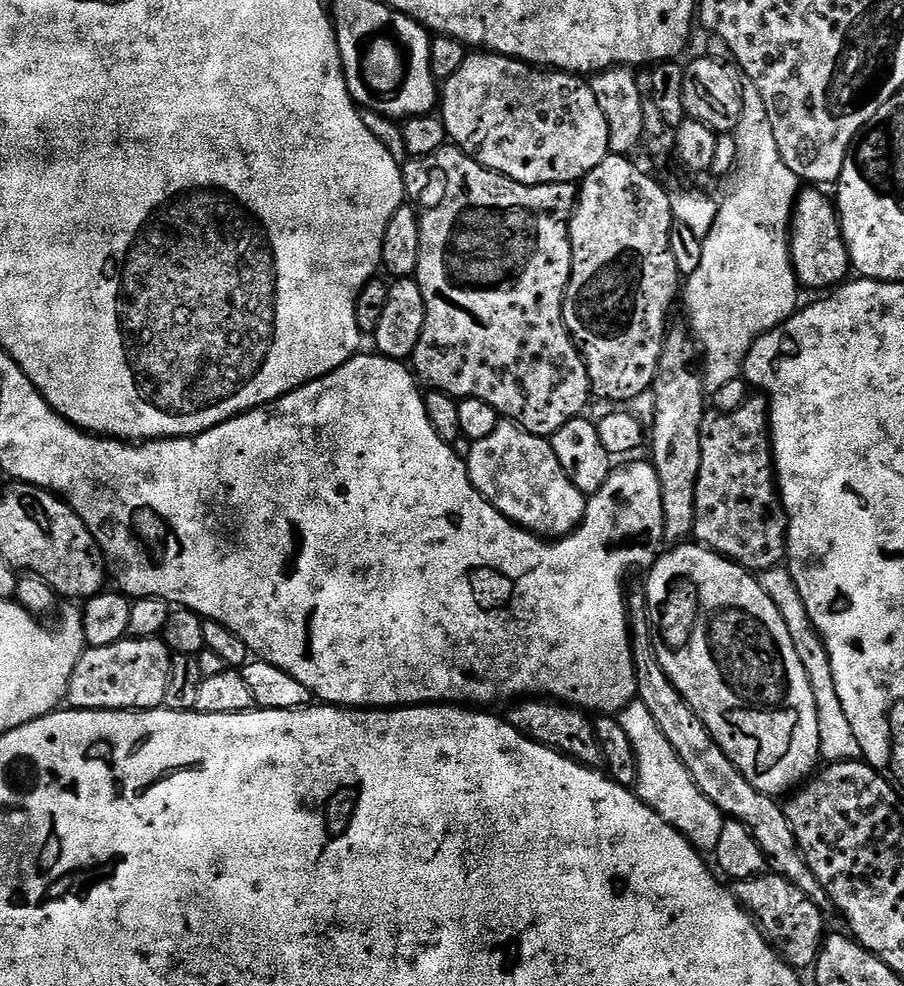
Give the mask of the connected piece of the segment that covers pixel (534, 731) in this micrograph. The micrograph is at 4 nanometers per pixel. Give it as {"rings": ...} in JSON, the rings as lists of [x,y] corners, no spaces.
{"rings":[[[524,698],[509,708],[512,709],[506,713],[508,723],[526,738],[553,748],[555,752],[577,760],[579,764],[587,764],[589,768],[599,769],[603,765],[604,747],[600,745],[595,723],[581,709],[551,698]]]}

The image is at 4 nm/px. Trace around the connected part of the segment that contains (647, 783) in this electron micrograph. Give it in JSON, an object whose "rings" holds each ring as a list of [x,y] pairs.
{"rings":[[[635,699],[618,713],[618,719],[622,730],[626,730],[630,738],[630,746],[634,746],[634,758],[638,762],[634,791],[641,802],[654,809],[667,824],[678,829],[697,852],[715,853],[726,817],[718,810],[718,806],[714,806],[714,802],[710,802],[710,798],[706,798],[706,794],[702,794],[702,790],[698,790],[674,746],[670,746],[670,742],[666,742],[666,734],[658,730],[658,722],[654,722],[650,710],[646,710],[646,706]]]}

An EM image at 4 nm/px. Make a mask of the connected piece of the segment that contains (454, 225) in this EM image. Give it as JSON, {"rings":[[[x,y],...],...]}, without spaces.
{"rings":[[[455,146],[442,147],[429,156],[413,156],[403,165],[402,171],[405,193],[411,199],[412,196],[416,199],[414,207],[420,214],[420,233],[422,234],[422,246],[418,254],[418,266],[414,279],[416,285],[422,290],[424,325],[422,334],[418,338],[418,346],[412,351],[410,357],[410,364],[415,375],[425,385],[428,383],[429,389],[442,392],[457,401],[466,398],[482,398],[482,402],[490,402],[490,406],[494,406],[494,410],[499,412],[501,417],[507,418],[513,424],[519,424],[521,428],[525,428],[527,432],[535,436],[550,438],[558,430],[562,430],[566,422],[583,417],[584,407],[587,406],[588,400],[593,399],[592,387],[584,355],[573,342],[570,330],[564,321],[564,295],[572,273],[572,247],[568,224],[572,221],[572,210],[576,207],[577,185],[526,186],[519,184],[510,178],[491,172],[488,168],[483,168],[477,160],[471,160],[466,153]]]}

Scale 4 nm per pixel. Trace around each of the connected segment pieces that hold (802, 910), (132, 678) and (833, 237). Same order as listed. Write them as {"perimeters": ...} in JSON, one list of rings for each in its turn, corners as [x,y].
{"perimeters":[[[[765,874],[749,880],[737,880],[731,885],[730,891],[736,901],[752,915],[760,931],[764,933],[769,944],[784,961],[797,970],[811,969],[816,963],[820,948],[824,944],[825,913],[798,886],[786,882],[786,878]]],[[[125,638],[114,642],[114,646],[98,646],[97,648],[85,647],[84,652],[78,658],[78,662],[74,666],[74,674],[70,674],[70,682],[68,683],[67,703],[73,709],[83,710],[86,712],[135,712],[137,710],[147,710],[149,708],[159,708],[166,698],[166,688],[170,686],[170,672],[172,670],[172,657],[174,653],[169,650],[167,644],[160,638]]],[[[808,186],[796,198],[790,221],[792,265],[796,271],[797,281],[805,289],[832,290],[849,275],[850,261],[848,247],[840,229],[840,218],[836,205],[829,197],[827,200],[820,192],[823,191],[819,187]]]]}

